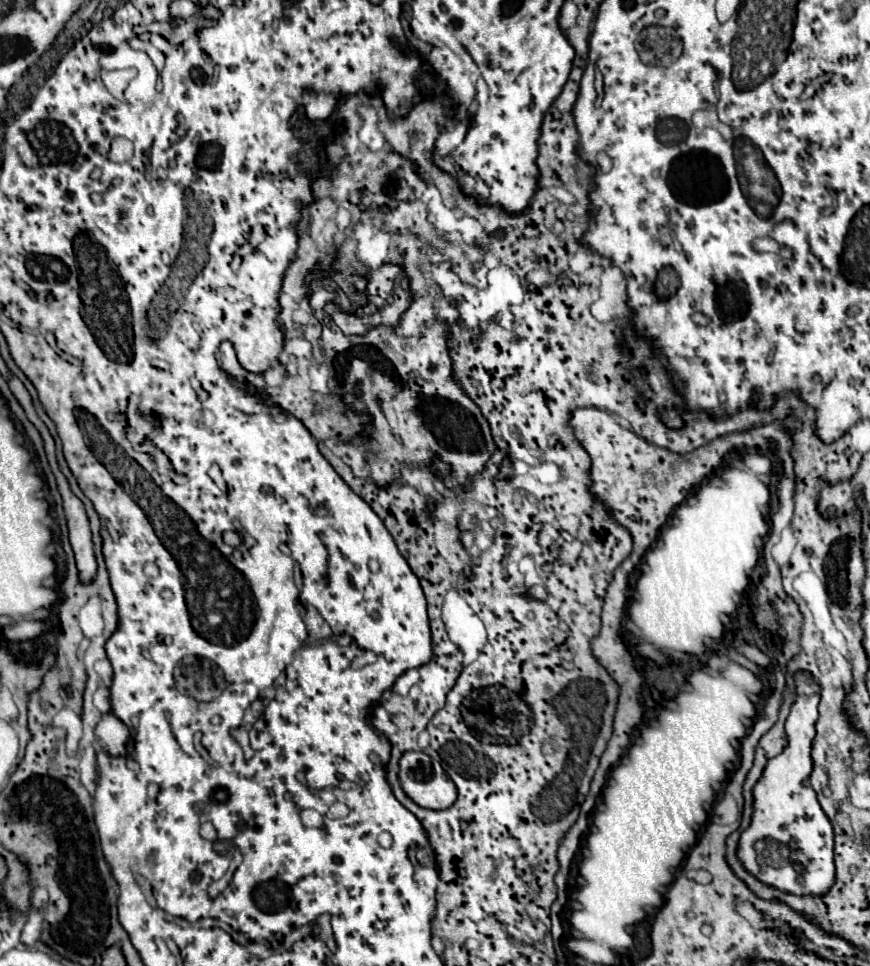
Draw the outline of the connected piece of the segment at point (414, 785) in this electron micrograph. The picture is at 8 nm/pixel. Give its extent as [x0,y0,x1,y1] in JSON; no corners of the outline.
[398,752,456,810]

